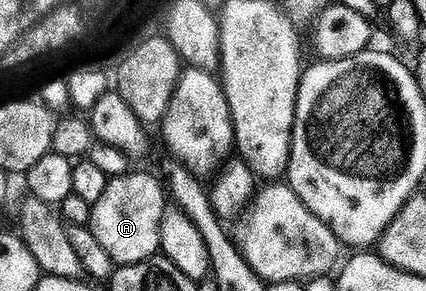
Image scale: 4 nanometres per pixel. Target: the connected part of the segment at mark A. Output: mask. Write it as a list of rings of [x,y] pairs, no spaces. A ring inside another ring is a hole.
[[[133,170],[110,179],[103,198],[93,205],[91,227],[95,238],[99,238],[107,254],[111,254],[114,265],[138,264],[154,259],[161,252],[161,223],[166,211],[166,185],[145,172]]]

